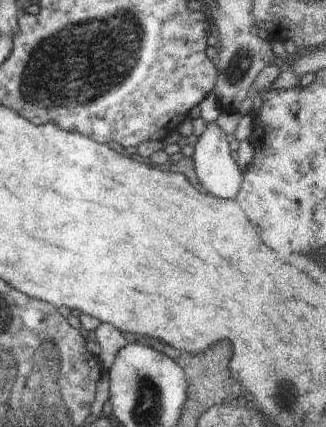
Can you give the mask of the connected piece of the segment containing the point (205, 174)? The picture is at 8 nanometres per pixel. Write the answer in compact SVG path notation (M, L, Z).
M216 121L208 123L205 131L199 136L199 141L195 145L195 153L192 156L195 175L217 199L233 199L243 183L243 172L239 169L236 161L231 157L234 142L226 135L226 133L219 127Z

